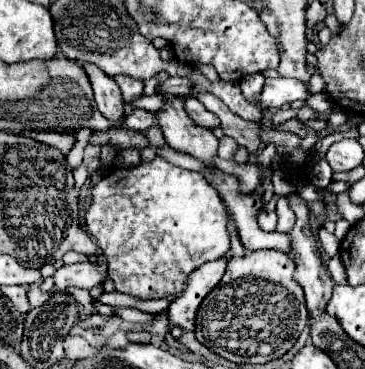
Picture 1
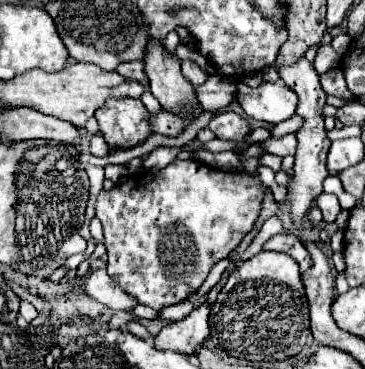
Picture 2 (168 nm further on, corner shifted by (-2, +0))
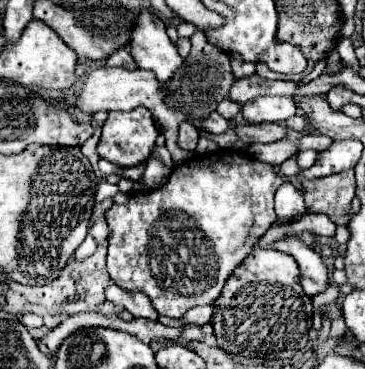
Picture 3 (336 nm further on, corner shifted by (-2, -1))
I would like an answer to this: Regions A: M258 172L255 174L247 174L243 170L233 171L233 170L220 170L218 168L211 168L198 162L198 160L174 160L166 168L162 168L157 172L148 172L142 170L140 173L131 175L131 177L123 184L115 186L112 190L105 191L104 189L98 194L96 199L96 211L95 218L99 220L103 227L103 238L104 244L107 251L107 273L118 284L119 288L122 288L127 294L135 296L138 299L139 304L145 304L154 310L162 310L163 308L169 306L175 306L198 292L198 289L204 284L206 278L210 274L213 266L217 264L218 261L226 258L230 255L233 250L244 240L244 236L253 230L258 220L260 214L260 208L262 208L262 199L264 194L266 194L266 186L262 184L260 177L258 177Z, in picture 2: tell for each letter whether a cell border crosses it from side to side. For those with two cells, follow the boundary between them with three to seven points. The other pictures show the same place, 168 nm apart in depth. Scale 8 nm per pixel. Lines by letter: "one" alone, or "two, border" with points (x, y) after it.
A: one

